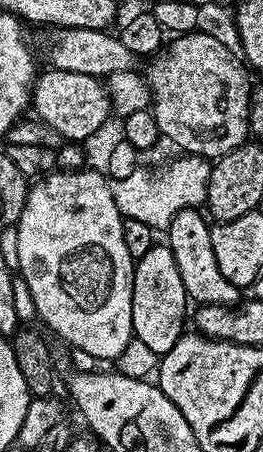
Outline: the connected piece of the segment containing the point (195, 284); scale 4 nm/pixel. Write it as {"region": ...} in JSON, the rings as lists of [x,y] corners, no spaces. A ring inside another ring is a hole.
{"region":[[[197,207],[181,209],[172,218],[169,227],[168,245],[176,262],[176,269],[180,272],[180,279],[184,290],[195,305],[228,304],[235,305],[240,300],[240,290],[224,274],[220,274],[220,266],[216,266],[216,254],[212,254],[211,225],[207,217]]]}

